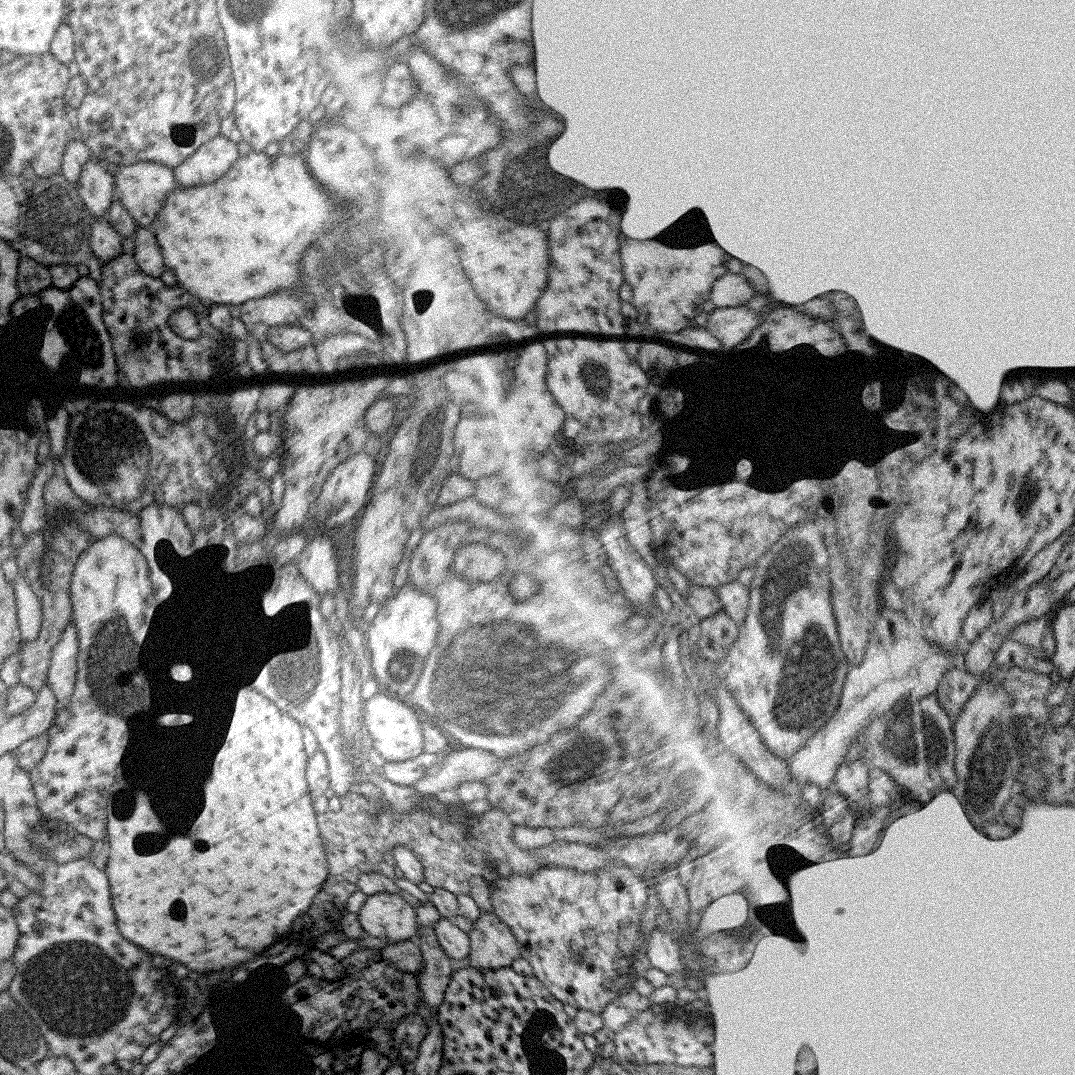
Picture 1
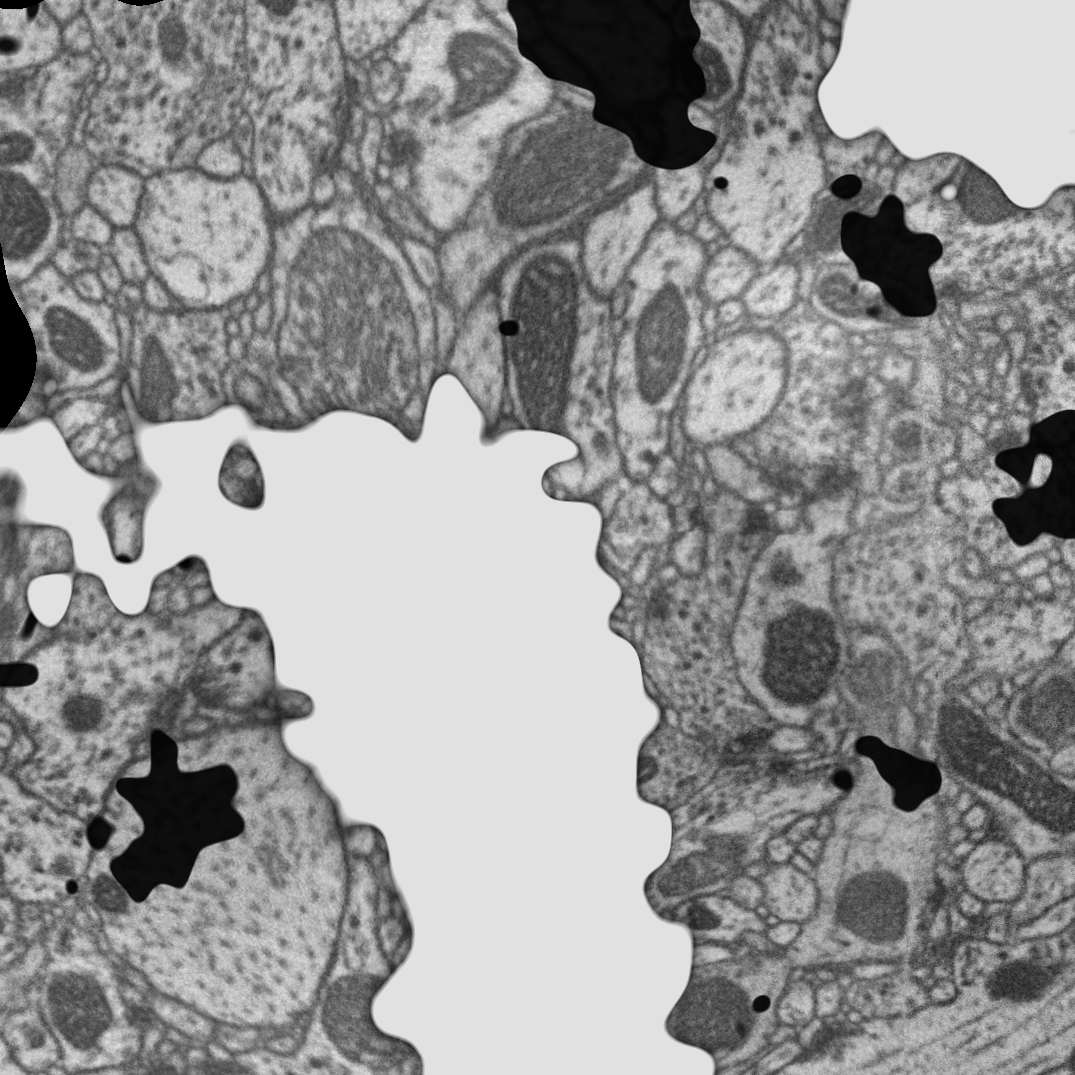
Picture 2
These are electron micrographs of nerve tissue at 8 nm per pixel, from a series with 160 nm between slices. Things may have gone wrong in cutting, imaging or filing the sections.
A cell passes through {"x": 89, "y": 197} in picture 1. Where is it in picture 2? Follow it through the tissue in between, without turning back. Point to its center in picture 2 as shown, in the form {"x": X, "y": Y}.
{"x": 87, "y": 225}

